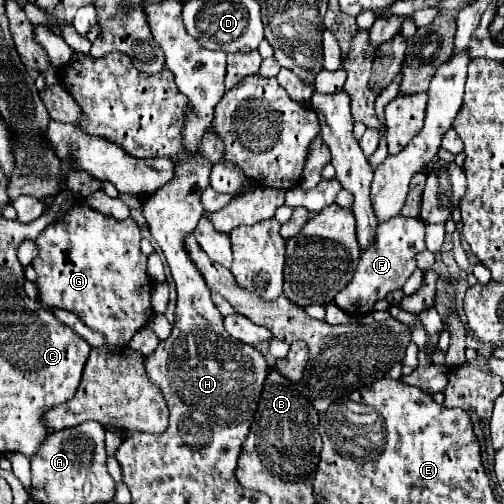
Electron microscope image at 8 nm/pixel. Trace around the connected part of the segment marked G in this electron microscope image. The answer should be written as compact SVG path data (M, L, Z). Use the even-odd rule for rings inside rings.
M75 202L59 220L51 222L39 236L39 256L33 260L33 268L37 272L39 300L45 308L63 308L79 316L91 330L105 336L109 346L129 346L131 338L147 326L153 316L151 308L151 278L147 276L147 256L143 256L141 248L141 232L133 218L123 222L93 210L87 202Z

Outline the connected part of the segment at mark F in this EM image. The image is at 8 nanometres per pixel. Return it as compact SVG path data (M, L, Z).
M395 216L377 226L375 242L361 252L361 260L353 280L335 296L335 304L355 316L365 316L371 312L371 306L385 298L391 290L403 288L409 276L417 270L417 254L423 252L425 246L425 224L419 218Z

